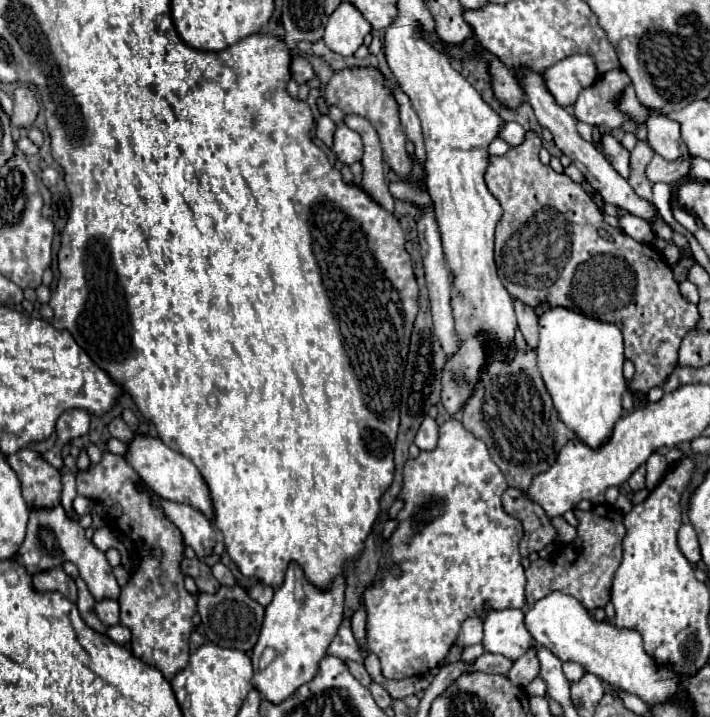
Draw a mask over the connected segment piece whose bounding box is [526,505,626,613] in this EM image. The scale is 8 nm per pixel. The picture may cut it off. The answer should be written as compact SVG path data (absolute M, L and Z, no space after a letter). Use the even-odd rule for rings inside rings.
M602 505L592 511L574 509L580 519L577 527L577 537L571 543L564 545L562 552L551 559L542 559L530 563L526 569L526 599L532 605L534 601L546 597L550 591L562 591L566 595L576 597L590 613L596 607L604 607L608 601L608 591L612 585L614 571L622 559L622 537L626 533L622 515L614 511L610 505ZM574 550L577 556L574 556Z

